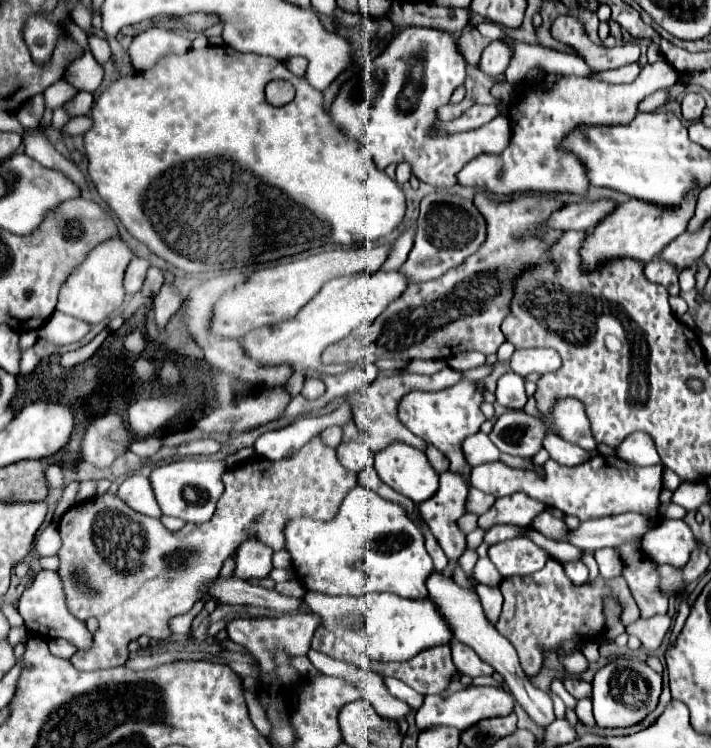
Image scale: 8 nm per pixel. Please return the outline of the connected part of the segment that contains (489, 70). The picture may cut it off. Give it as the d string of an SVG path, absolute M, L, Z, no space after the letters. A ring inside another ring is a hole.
M491 40L481 56L481 70L485 74L501 74L513 58L513 46L507 40Z

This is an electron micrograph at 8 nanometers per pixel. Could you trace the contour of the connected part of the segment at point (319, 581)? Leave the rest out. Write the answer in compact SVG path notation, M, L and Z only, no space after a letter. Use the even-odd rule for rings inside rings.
M357 484L343 500L337 516L331 520L331 522L317 522L317 520L311 520L311 518L295 518L293 522L287 522L287 528L285 528L285 548L287 552L291 554L291 562L293 562L293 570L295 570L295 576L297 580L311 592L321 592L321 594L329 594L329 596L361 596L361 594L369 594L369 592L393 592L401 598L427 598L427 588L425 588L425 578L427 574L433 570L433 560L431 556L427 554L425 550L425 540L423 540L423 534L421 530L407 518L405 510L395 504L395 502L389 502L389 500L383 500L377 492Z

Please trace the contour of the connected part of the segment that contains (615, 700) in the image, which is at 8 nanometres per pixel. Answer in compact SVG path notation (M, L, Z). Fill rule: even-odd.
M623 656L607 664L593 680L593 716L601 728L627 728L639 724L657 706L661 694L661 674L653 672L635 656Z

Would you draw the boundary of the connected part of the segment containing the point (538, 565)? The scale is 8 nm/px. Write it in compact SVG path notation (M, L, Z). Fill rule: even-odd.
M529 538L503 540L489 546L489 558L501 576L527 576L541 570L550 558L550 554L539 548Z

